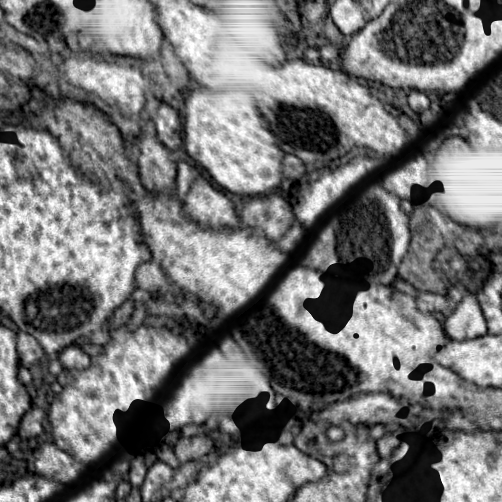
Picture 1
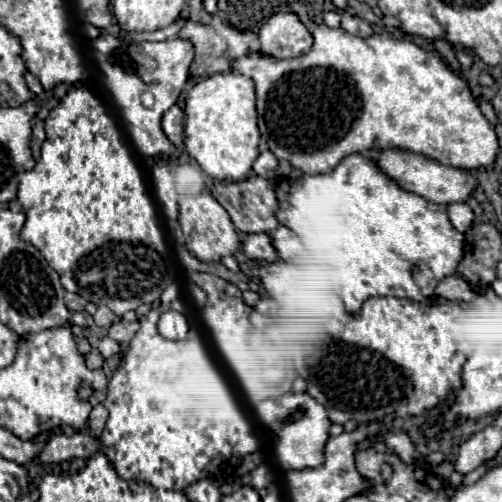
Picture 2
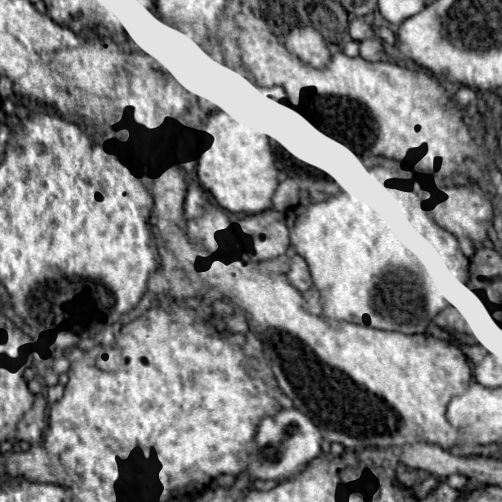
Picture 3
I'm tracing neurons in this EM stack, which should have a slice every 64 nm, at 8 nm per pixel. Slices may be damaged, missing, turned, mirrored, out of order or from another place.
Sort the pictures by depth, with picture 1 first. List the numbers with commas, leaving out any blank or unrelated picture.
1, 3, 2

